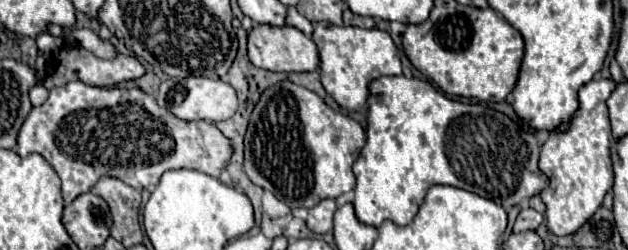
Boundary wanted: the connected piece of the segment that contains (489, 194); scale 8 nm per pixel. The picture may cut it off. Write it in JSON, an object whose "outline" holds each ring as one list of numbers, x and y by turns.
{"outline":[[391,75,369,83,367,107,367,143,353,165,353,173,357,177,353,205,357,219,365,225,381,227,383,221,393,221,401,227,409,225,417,215,427,189,433,185,461,187,503,207,519,205,523,199,539,195,549,185,549,179,537,167,539,145,533,131,519,127,507,115,487,105,447,99,429,81]]}

